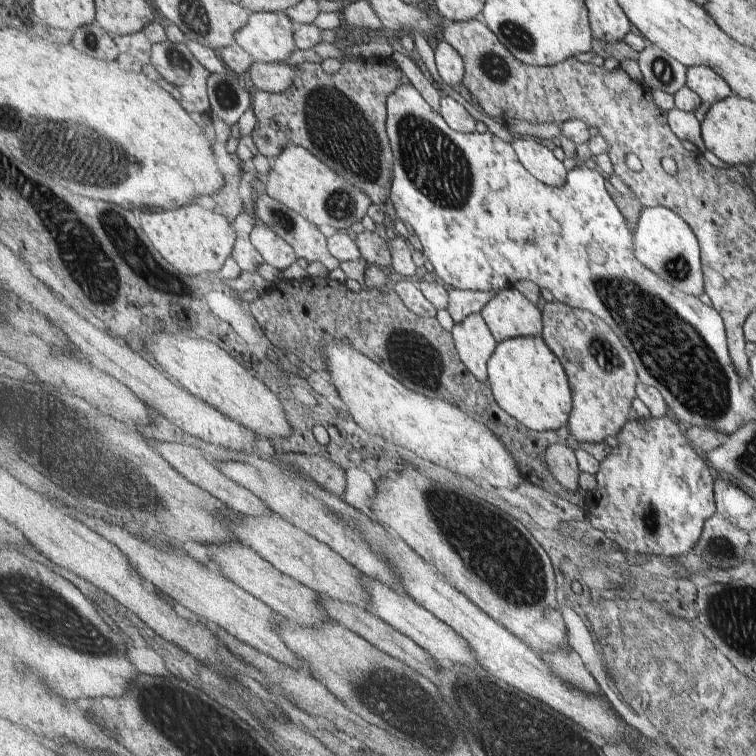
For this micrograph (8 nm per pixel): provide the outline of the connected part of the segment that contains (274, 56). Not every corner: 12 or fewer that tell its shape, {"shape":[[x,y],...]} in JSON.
{"shape":[[287,11],[254,12],[235,40],[261,63],[299,46]]}

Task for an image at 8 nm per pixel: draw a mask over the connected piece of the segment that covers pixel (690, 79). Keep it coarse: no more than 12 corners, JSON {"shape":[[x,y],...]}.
{"shape":[[708,66],[689,67],[686,85],[715,104],[734,95]]}

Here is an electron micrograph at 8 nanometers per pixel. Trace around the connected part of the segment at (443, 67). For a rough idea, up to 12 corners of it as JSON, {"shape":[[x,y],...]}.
{"shape":[[443,40],[434,50],[438,74],[451,87],[463,83],[466,64]]}

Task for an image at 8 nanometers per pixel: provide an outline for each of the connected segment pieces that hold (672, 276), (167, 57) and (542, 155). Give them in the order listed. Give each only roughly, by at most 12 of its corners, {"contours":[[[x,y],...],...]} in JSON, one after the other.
{"contours":[[[644,207],[635,256],[685,294],[706,292],[700,240],[677,212]],[[186,43],[154,44],[151,63],[195,115],[210,113],[212,72]],[[533,138],[512,144],[533,176],[565,186],[570,171],[545,144]]]}

